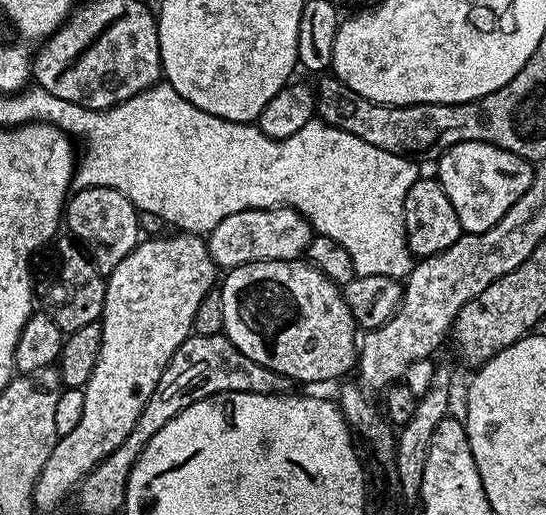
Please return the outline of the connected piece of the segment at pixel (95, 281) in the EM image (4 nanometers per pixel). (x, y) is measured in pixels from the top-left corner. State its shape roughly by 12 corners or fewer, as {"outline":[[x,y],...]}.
{"outline":[[70,235],[34,261],[34,299],[64,334],[102,317],[104,273]]}

